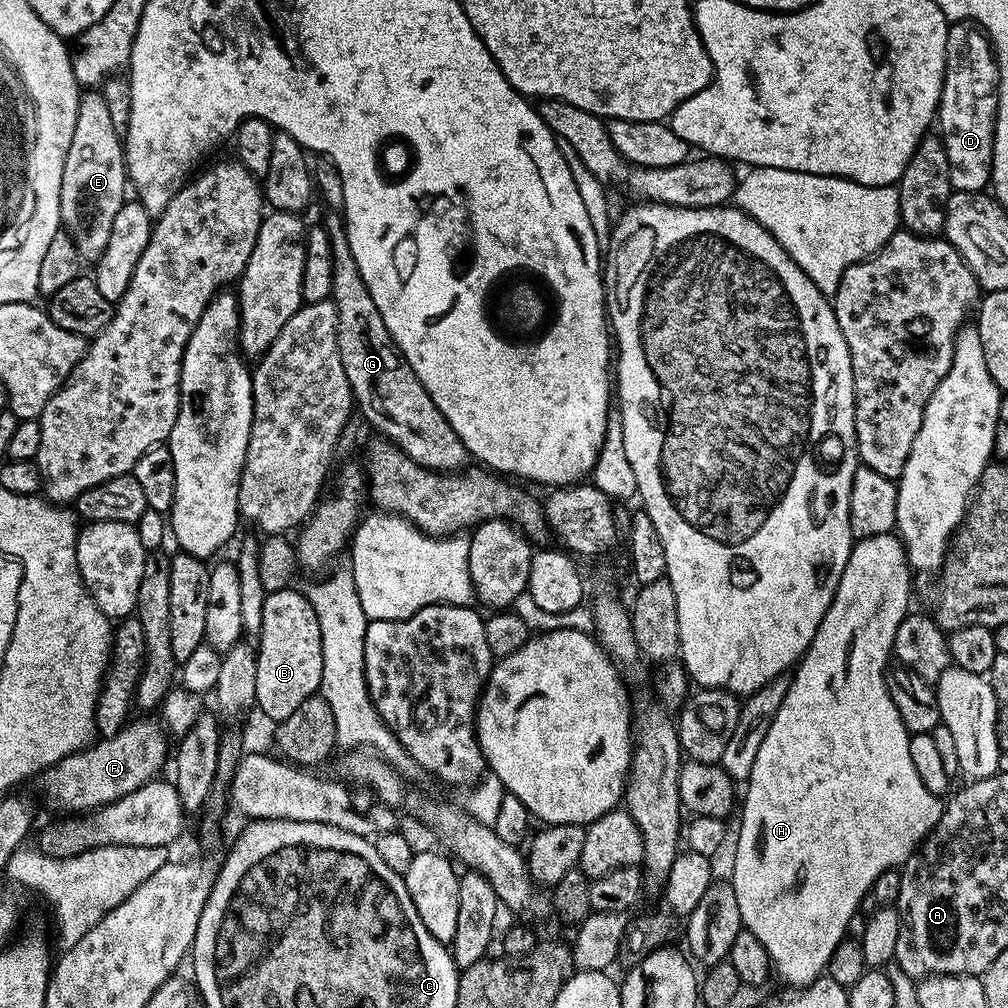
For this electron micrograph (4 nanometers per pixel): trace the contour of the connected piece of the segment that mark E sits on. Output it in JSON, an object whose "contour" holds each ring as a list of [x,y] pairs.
{"contour":[[[85,91],[80,97],[78,122],[74,122],[74,138],[70,138],[70,150],[66,150],[66,166],[62,166],[61,188],[62,228],[74,242],[81,261],[95,262],[100,259],[102,250],[106,250],[106,242],[110,240],[110,226],[114,224],[118,210],[126,203],[124,188],[126,192],[128,187],[128,174],[124,167],[124,141],[122,134],[114,130],[103,91]]]}

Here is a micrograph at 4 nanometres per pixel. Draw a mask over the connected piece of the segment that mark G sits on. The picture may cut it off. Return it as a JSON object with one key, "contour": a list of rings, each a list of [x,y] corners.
{"contour":[[[328,214],[322,221],[322,227],[330,238],[332,265],[334,266],[334,286],[331,299],[338,310],[338,354],[342,358],[342,370],[346,370],[346,378],[352,387],[352,398],[355,407],[377,428],[379,435],[391,444],[401,448],[414,462],[431,472],[458,472],[469,463],[470,457],[466,446],[454,434],[450,422],[434,406],[434,398],[426,394],[426,386],[418,382],[418,374],[405,362],[399,348],[392,342],[392,335],[386,330],[386,322],[382,322],[382,314],[378,314],[378,306],[374,306],[374,298],[370,298],[370,290],[366,290],[366,282],[362,282],[362,270],[358,270],[358,262],[354,262],[354,254],[350,250],[348,230],[343,215]]]}

